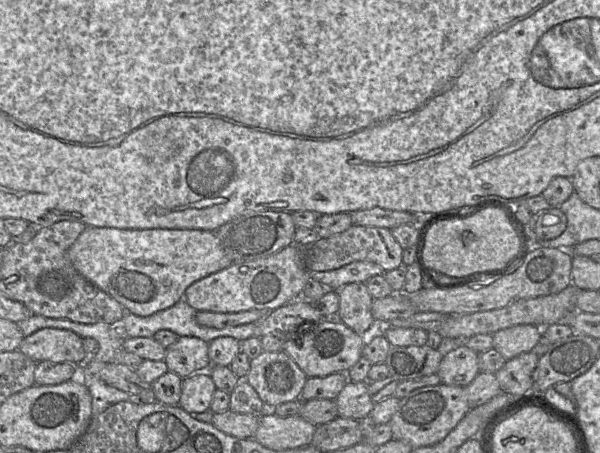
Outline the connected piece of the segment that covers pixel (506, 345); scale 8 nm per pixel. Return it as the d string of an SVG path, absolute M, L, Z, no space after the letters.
M517 325L493 334L493 348L506 360L531 352L542 336L542 329L534 325Z

